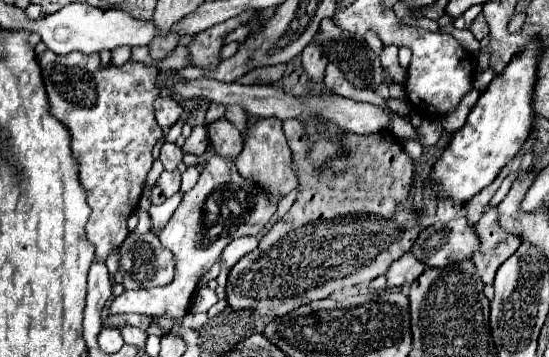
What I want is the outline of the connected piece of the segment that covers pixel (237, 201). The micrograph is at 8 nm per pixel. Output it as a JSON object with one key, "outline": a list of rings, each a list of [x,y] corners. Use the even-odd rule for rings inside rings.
{"outline":[[[210,157],[204,171],[200,173],[198,183],[184,193],[178,209],[166,223],[164,231],[160,233],[160,243],[174,253],[176,271],[172,283],[154,289],[124,291],[112,301],[110,313],[140,313],[148,317],[182,319],[190,309],[190,301],[200,279],[198,275],[202,275],[216,263],[222,249],[232,239],[258,235],[262,227],[270,221],[274,211],[276,205],[272,205],[268,195],[262,189],[258,189],[258,185],[252,185],[238,175],[234,161],[222,157]]]}

